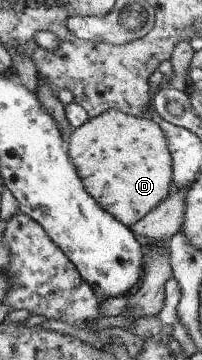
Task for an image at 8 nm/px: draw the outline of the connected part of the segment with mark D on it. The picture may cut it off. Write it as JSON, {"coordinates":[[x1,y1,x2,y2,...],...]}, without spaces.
{"coordinates":[[111,109,74,129,67,141,87,194,121,224,131,226,141,220,170,193,171,153,163,130,150,116,129,116]]}

